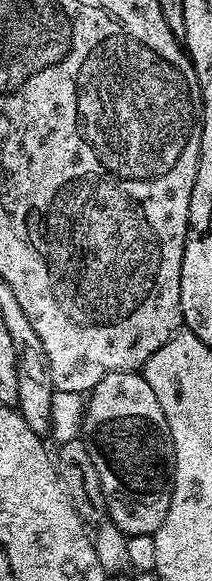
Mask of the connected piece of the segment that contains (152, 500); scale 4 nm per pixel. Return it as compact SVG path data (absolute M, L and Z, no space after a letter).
M142 372L110 373L90 390L83 406L81 439L93 458L93 467L97 467L97 479L101 479L101 491L107 504L107 517L128 538L155 534L161 523L165 523L171 491L175 488L175 444L165 411L161 411L161 403L157 403L157 395L153 395L153 387L149 387Z

